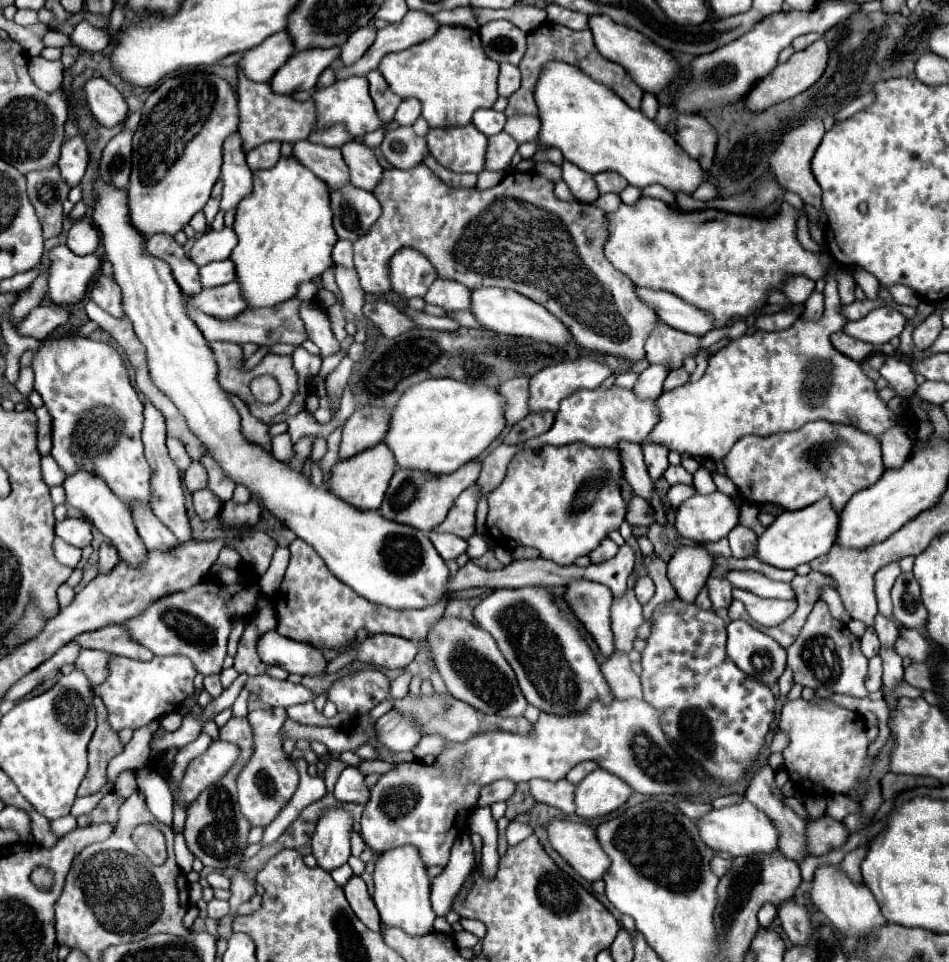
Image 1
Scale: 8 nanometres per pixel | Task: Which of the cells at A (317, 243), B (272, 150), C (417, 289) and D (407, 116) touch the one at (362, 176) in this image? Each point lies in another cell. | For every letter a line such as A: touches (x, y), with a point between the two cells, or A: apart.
A: apart
B: apart
C: apart
D: apart

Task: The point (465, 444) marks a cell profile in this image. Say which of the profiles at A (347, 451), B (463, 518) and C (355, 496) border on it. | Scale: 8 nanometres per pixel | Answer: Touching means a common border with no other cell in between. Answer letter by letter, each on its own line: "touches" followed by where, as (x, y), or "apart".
A: touches (388, 425)
B: apart
C: touches (392, 452)

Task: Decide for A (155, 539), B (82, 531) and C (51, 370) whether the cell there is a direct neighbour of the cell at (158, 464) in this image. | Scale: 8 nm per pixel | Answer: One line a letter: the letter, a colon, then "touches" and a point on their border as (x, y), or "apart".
A: touches (164, 524)
B: apart
C: touches (144, 455)

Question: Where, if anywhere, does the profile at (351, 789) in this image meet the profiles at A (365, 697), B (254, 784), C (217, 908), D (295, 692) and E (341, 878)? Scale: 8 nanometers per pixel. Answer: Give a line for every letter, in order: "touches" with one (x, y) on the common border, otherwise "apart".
A: apart
B: apart
C: apart
D: apart
E: apart

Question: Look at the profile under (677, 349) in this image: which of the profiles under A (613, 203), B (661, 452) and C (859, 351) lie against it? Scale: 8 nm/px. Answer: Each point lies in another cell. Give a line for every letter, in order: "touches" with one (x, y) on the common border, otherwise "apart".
A: apart
B: apart
C: apart

